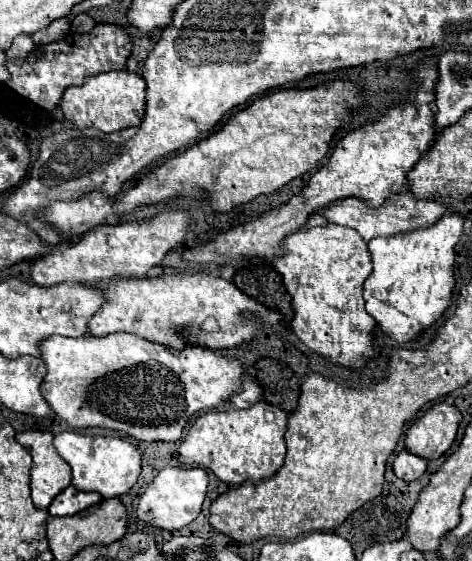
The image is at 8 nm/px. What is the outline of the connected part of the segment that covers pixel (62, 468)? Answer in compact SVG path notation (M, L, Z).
M24 431L16 435L16 441L30 453L34 461L30 489L32 501L38 509L48 509L52 499L72 481L72 469L58 455L52 439L52 433L42 431Z

